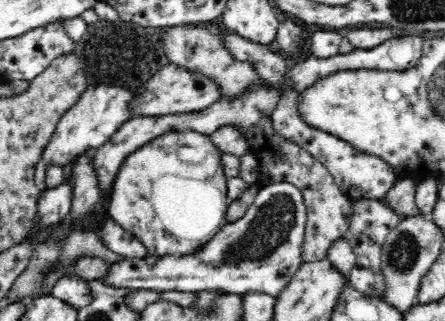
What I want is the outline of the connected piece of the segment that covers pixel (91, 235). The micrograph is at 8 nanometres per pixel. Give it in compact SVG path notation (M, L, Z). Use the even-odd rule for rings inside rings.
M72 227L70 233L66 235L62 251L60 251L60 257L58 257L58 270L44 277L42 291L44 293L51 293L51 289L56 281L70 273L71 267L81 255L99 256L108 263L123 261L126 258L118 255L118 253L114 253L114 251L110 251L94 232L82 232Z

